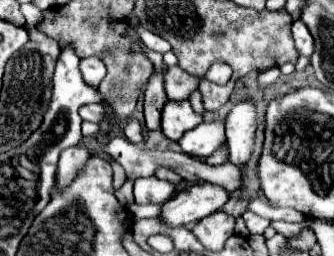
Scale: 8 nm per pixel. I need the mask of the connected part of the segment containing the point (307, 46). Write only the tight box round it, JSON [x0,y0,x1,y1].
[292,20,314,56]

